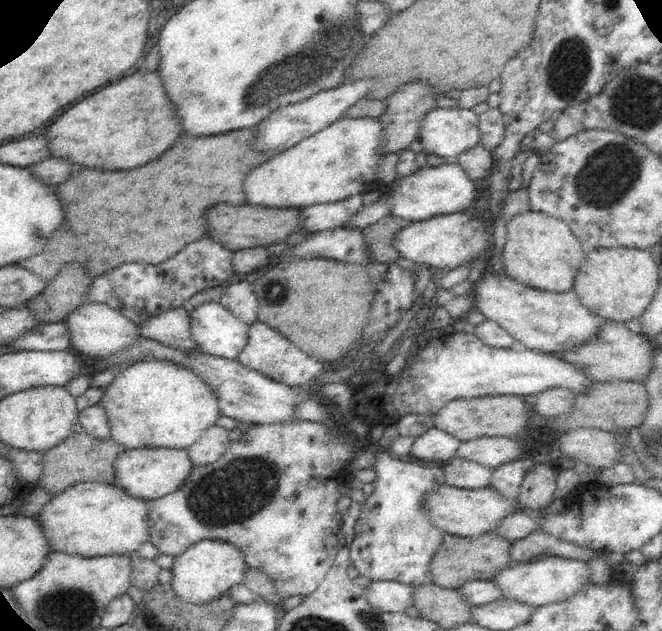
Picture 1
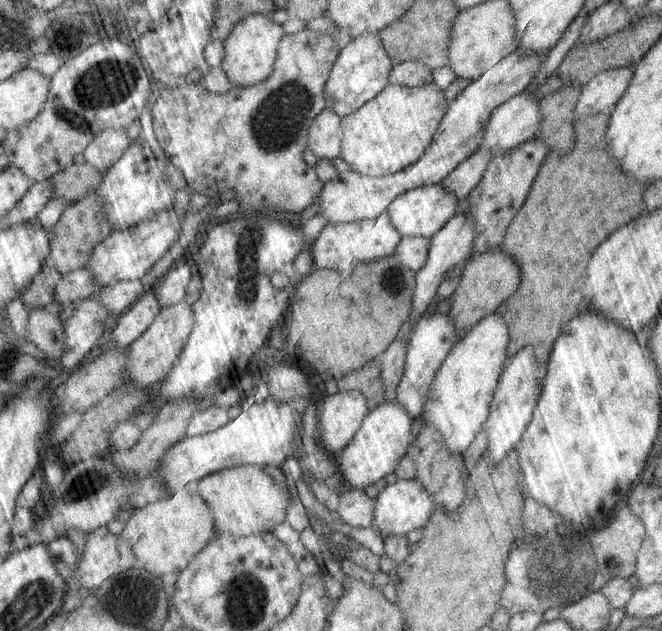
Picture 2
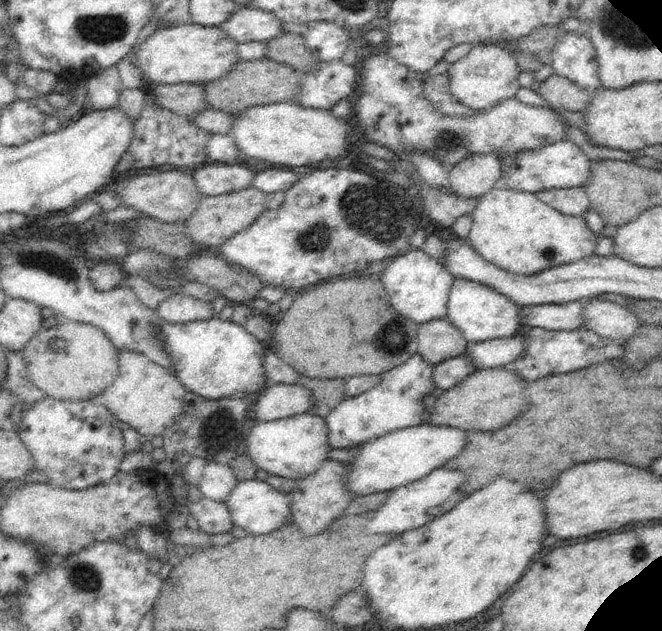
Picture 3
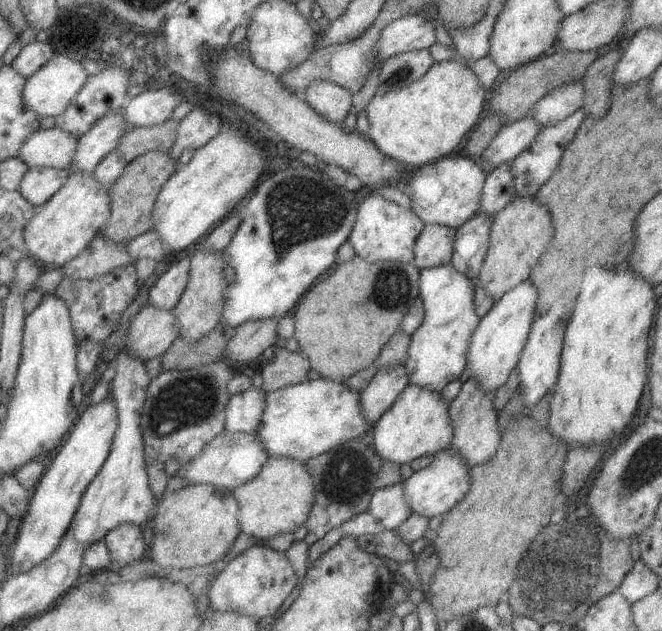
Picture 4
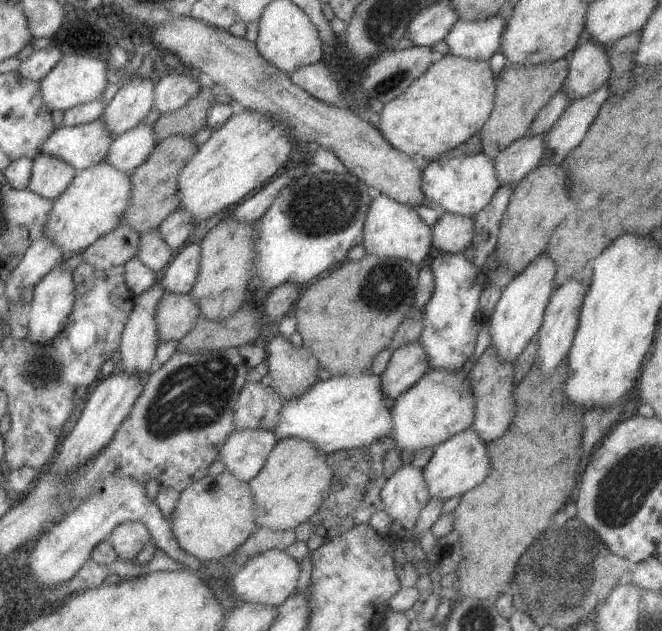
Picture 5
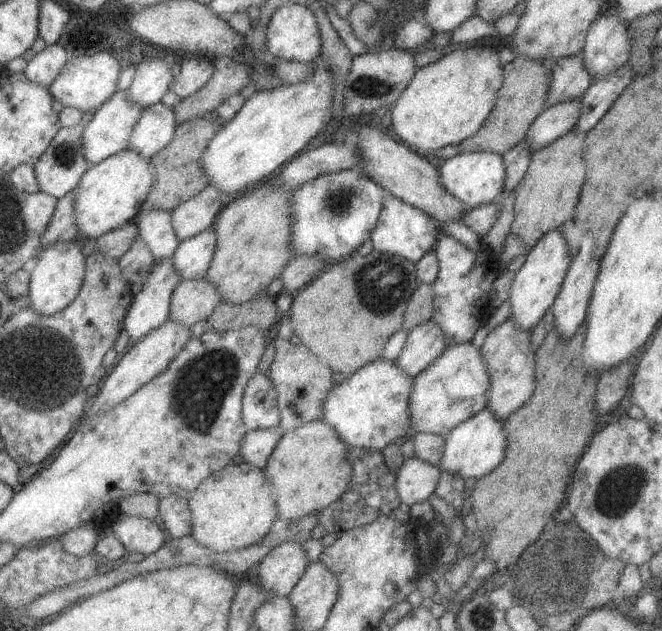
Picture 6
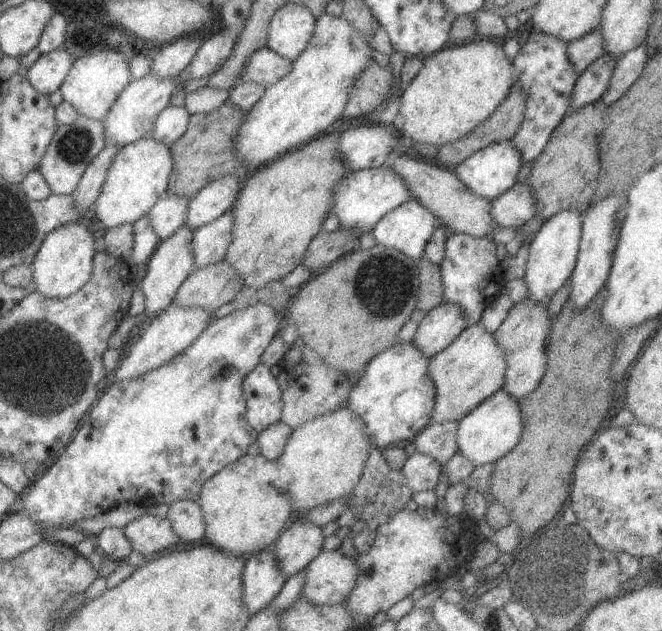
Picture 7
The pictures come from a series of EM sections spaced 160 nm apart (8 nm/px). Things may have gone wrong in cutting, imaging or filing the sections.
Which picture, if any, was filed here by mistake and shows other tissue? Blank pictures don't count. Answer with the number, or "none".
none

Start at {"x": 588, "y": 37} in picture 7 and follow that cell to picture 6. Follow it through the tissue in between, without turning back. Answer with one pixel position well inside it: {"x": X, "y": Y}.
{"x": 569, "y": 79}

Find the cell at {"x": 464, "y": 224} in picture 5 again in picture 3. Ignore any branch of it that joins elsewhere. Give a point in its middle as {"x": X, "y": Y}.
{"x": 439, "y": 340}

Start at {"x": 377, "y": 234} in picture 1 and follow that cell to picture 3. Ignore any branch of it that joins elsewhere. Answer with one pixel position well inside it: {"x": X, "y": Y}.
{"x": 328, "y": 393}

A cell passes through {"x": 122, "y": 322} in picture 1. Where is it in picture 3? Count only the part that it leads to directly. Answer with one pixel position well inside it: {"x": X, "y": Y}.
{"x": 618, "y": 323}

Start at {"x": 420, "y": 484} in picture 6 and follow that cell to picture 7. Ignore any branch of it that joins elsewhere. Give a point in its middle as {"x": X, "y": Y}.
{"x": 421, "y": 472}

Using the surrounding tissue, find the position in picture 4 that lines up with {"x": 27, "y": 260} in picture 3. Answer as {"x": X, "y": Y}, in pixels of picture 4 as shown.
{"x": 79, "y": 494}

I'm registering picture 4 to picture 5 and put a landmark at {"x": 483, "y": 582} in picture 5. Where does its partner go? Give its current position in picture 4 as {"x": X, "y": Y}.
{"x": 483, "y": 582}

